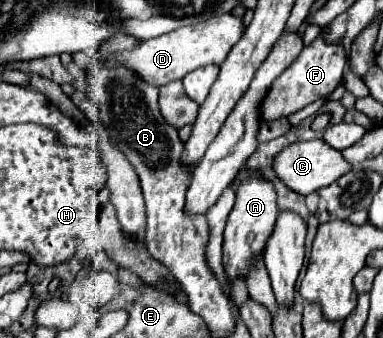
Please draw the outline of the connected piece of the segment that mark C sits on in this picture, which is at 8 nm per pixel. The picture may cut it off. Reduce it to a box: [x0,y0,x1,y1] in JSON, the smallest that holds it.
[275,138,351,194]

